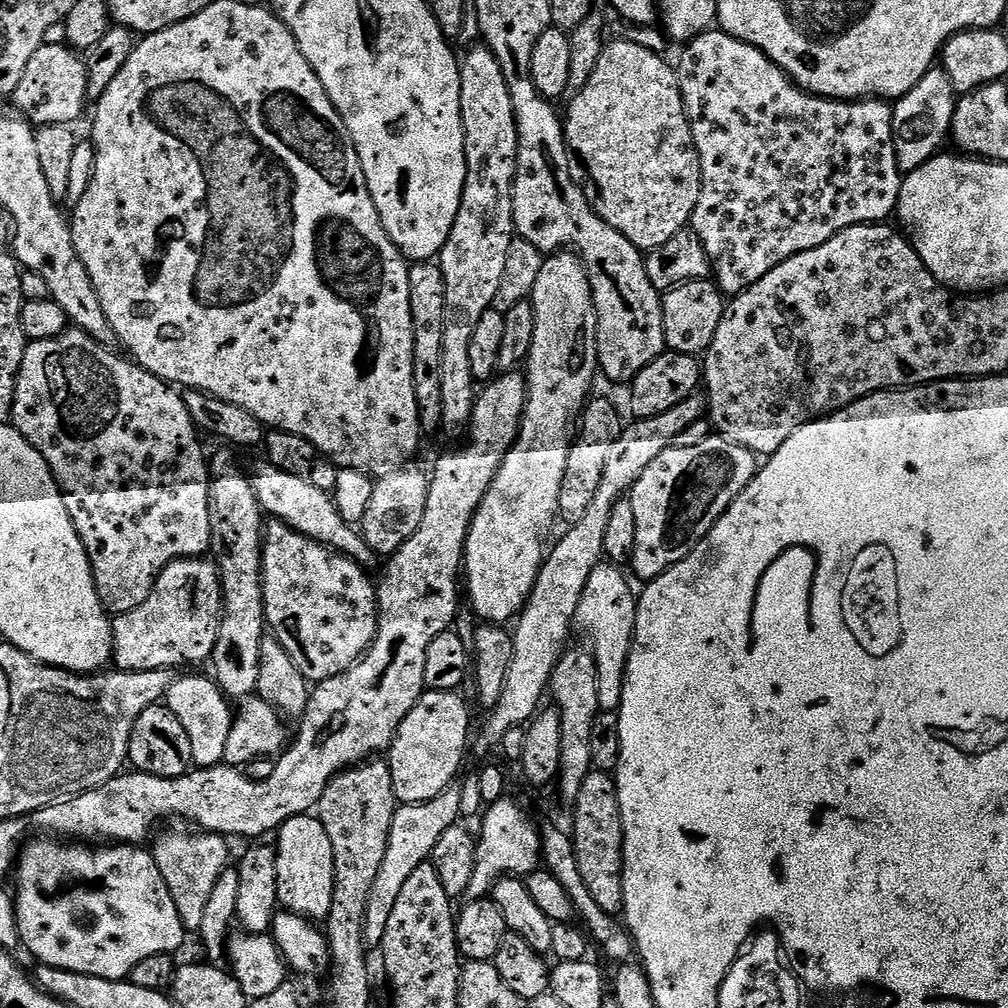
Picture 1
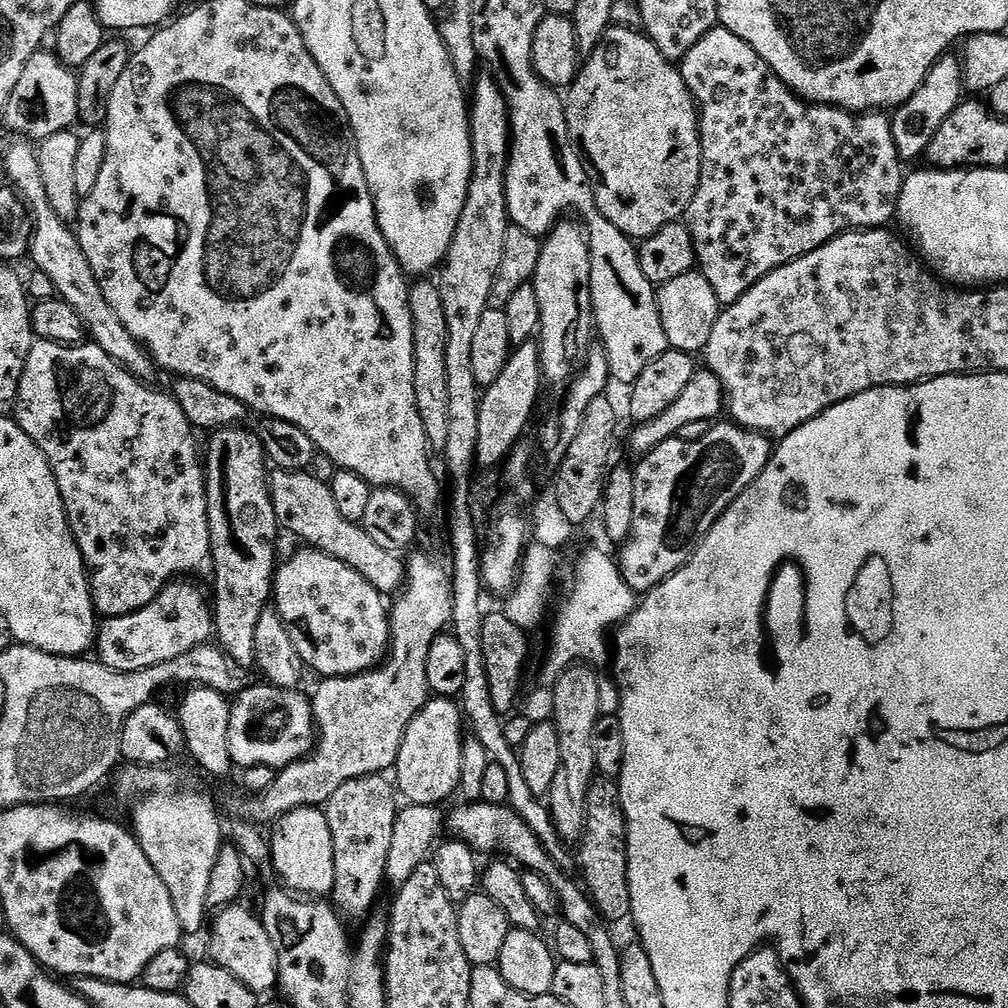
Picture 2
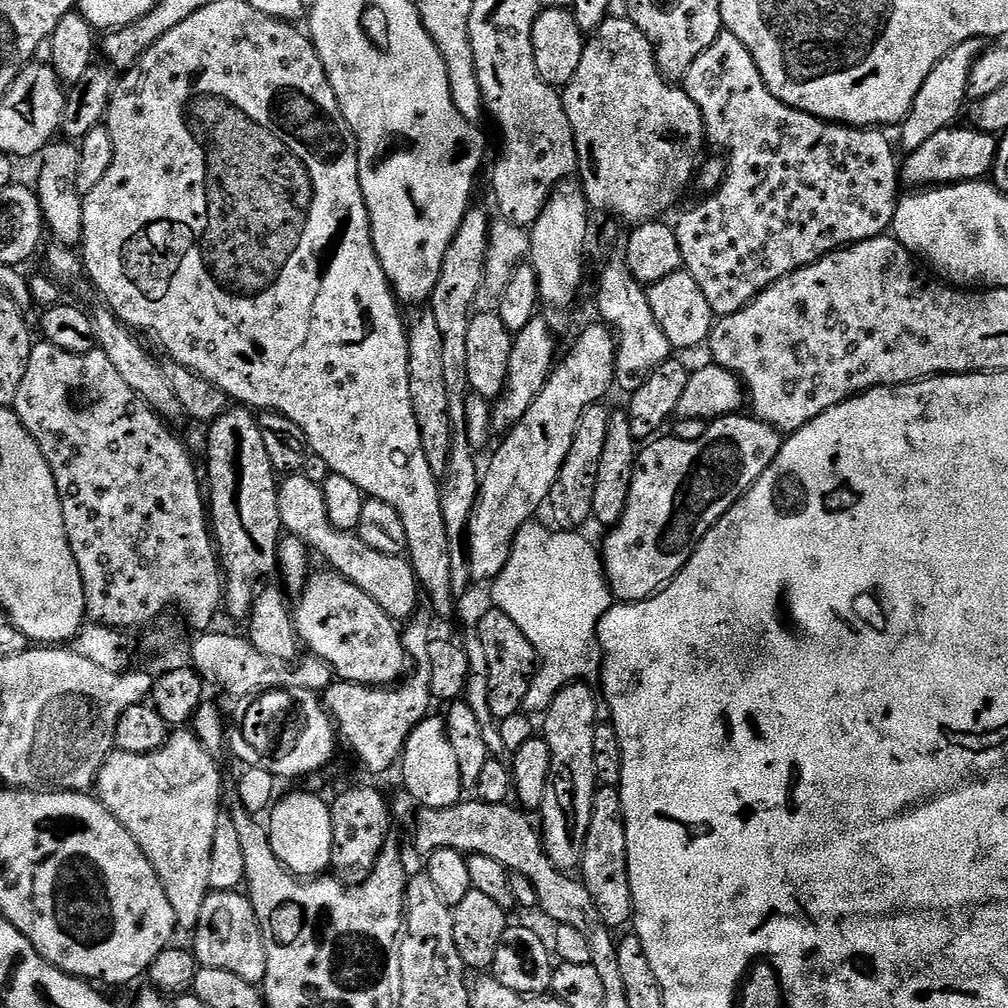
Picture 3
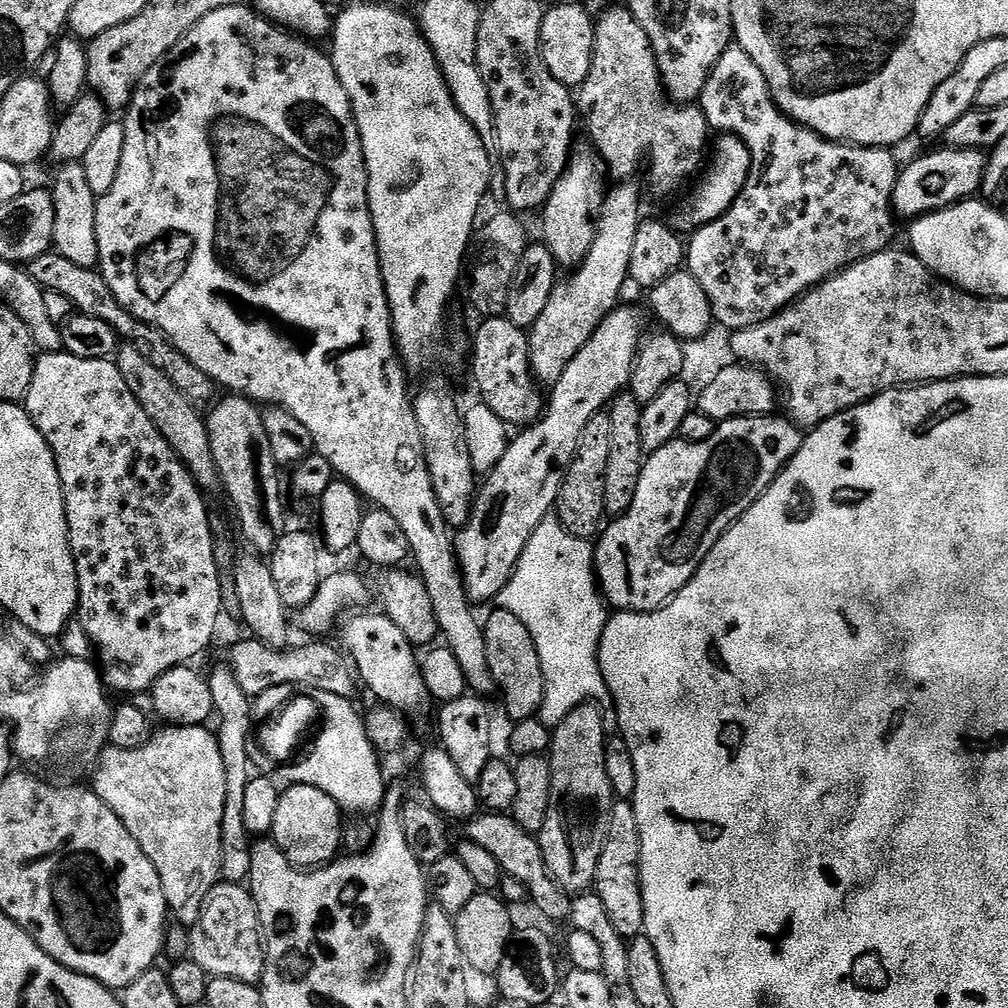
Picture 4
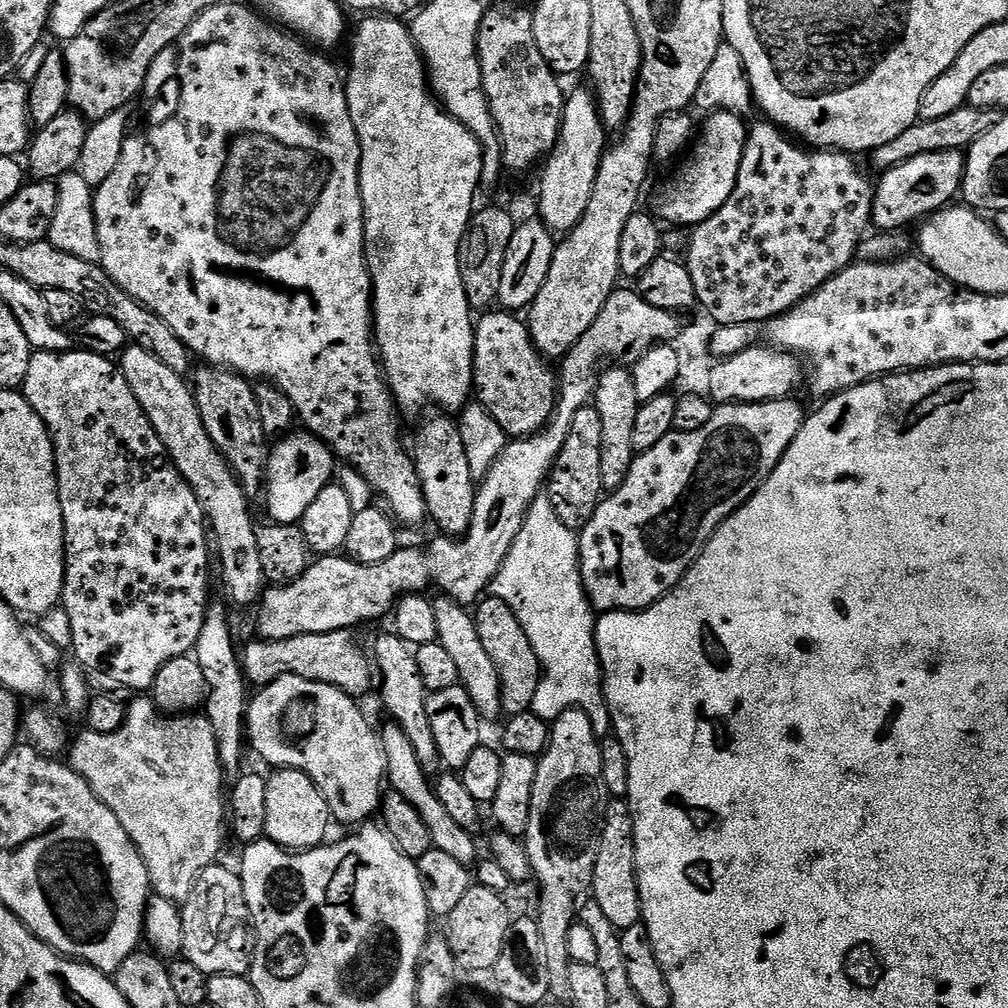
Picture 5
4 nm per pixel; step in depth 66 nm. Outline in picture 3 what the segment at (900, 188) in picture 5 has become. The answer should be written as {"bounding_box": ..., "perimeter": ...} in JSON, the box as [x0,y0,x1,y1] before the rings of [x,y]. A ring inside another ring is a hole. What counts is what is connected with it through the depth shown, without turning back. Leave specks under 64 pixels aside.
{"bounding_box":[902,126,998,190],"perimeter":[[[971,126],[956,127],[938,130],[938,134],[926,138],[922,146],[907,153],[908,161],[903,161],[902,164],[902,180],[905,185],[913,184],[913,189],[923,190],[966,180],[979,180],[987,177],[987,172],[989,175],[993,171],[998,147],[997,137],[990,132],[978,132]]]}

